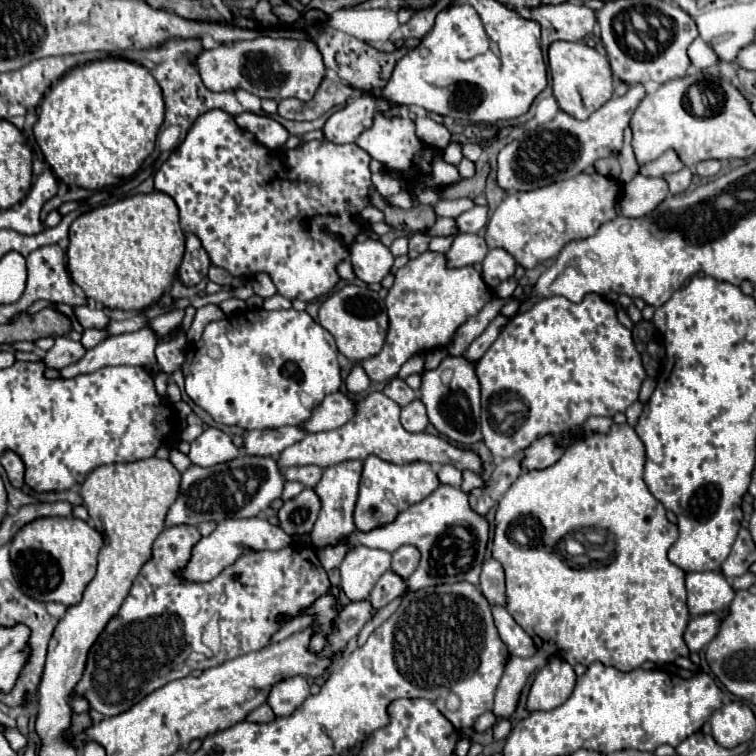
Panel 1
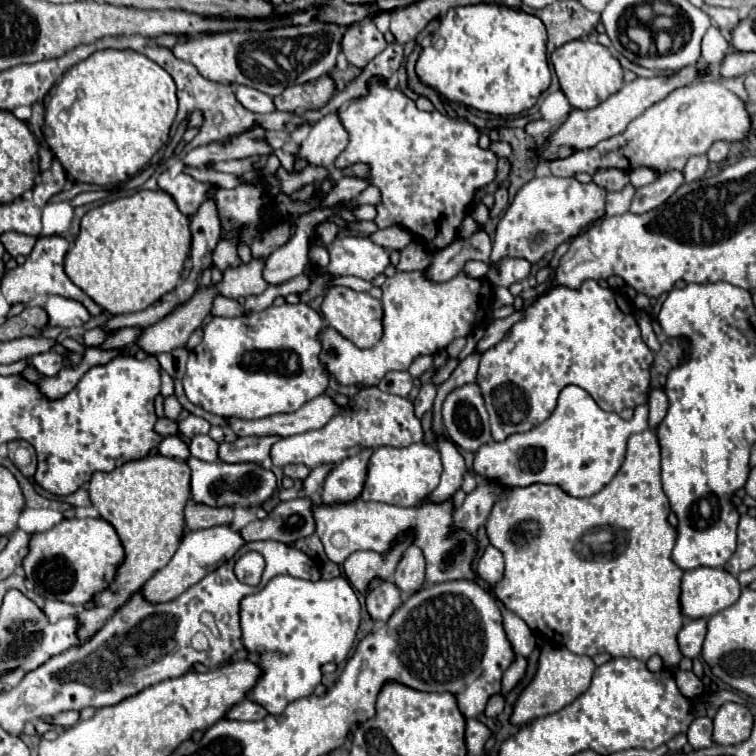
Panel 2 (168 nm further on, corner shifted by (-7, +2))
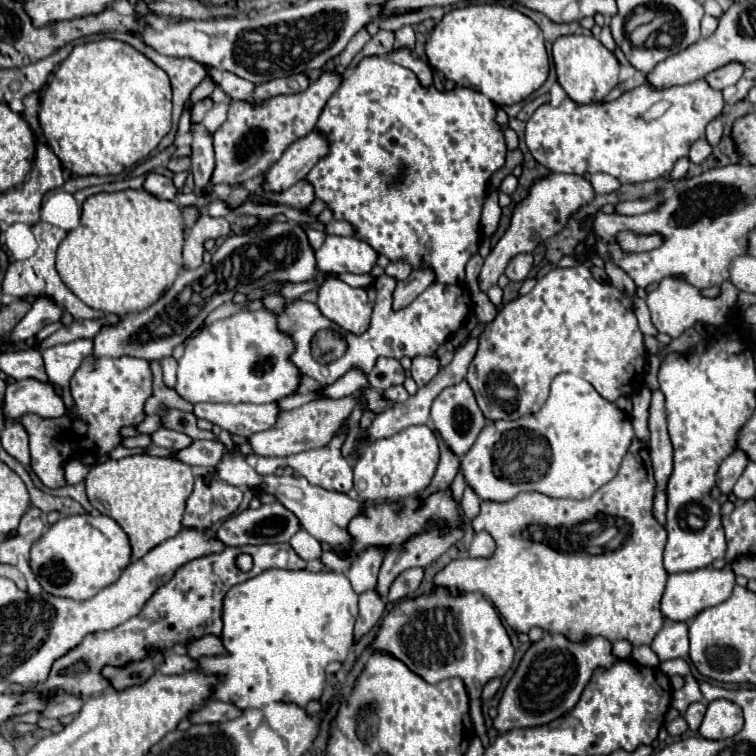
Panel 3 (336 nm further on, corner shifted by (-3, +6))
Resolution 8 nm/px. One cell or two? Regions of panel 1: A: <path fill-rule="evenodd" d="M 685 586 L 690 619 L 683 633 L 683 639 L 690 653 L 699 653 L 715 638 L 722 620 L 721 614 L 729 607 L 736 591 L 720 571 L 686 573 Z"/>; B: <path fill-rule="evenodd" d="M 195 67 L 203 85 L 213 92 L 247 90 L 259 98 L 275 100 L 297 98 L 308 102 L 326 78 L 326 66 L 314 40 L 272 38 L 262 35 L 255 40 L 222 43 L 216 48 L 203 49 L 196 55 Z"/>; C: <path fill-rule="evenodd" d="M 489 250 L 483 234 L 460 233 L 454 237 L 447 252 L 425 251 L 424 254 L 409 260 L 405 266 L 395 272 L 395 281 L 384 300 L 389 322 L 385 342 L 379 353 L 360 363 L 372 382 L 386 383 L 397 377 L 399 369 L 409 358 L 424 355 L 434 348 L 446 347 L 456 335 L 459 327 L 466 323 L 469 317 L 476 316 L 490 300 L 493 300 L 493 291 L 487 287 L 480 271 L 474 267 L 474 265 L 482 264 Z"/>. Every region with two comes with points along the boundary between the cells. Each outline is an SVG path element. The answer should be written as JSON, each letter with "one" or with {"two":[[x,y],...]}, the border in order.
{"A":{"two":[[720,614],[711,612],[690,617]]},"B":"one","C":{"two":[[445,253],[445,262],[449,266],[473,266]]}}

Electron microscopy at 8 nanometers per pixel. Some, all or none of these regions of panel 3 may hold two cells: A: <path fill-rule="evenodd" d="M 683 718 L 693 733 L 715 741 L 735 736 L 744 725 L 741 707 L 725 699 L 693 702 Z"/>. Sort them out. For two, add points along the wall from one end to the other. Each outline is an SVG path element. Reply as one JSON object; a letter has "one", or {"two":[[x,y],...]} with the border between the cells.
{"A":{"two":[[707,703],[703,718],[696,733]]}}

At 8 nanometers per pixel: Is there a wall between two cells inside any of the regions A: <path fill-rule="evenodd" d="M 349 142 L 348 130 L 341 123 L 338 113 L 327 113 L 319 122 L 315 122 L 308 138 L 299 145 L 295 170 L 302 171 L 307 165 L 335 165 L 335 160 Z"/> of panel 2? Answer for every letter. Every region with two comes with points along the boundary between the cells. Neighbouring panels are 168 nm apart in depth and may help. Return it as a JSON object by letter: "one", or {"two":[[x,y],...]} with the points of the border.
{"A":"one"}

